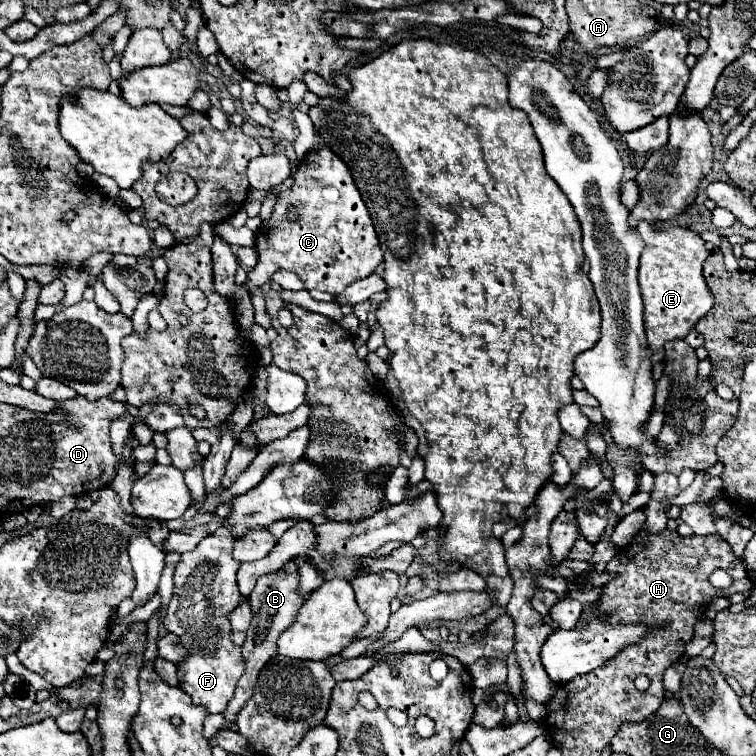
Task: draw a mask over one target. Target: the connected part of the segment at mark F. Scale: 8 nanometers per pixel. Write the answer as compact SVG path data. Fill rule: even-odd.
M219 528L215 534L203 538L195 550L181 554L181 562L175 568L173 598L163 618L165 628L177 634L183 644L191 648L191 658L187 658L183 666L177 666L179 688L185 690L195 704L207 706L211 714L225 712L235 694L237 682L245 672L241 648L231 642L231 626L227 620L241 596L235 578L239 562L231 556L233 542L231 528Z

